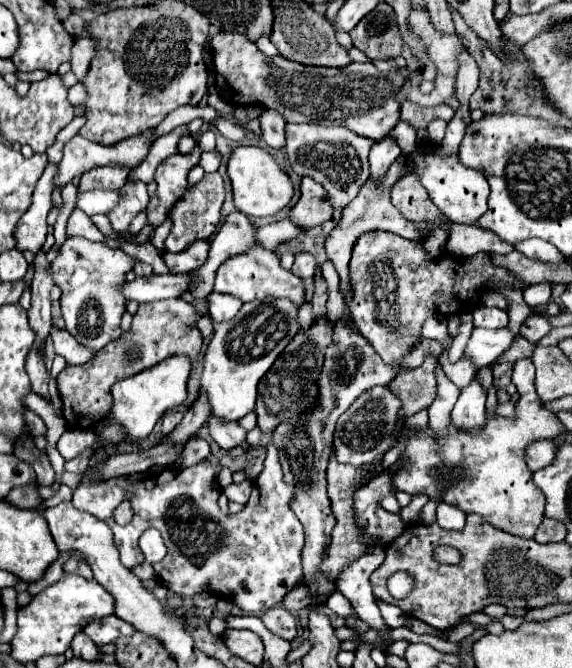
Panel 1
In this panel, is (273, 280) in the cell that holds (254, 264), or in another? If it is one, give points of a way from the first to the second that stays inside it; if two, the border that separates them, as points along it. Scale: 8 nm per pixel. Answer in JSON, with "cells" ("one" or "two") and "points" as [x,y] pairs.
{"cells":"one","points":[[264,274]]}

